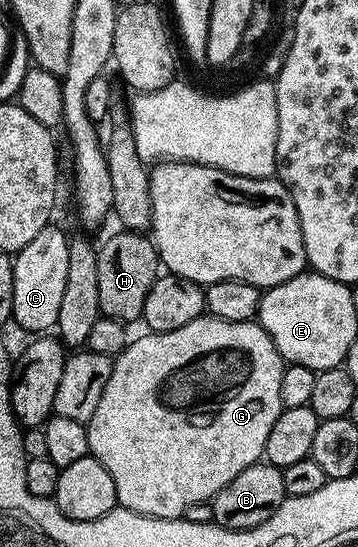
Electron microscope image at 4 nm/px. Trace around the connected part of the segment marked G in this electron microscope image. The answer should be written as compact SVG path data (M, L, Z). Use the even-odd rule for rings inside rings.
M203 317L196 321L188 321L188 325L184 325L180 329L156 331L145 334L146 335L140 336L139 339L131 338L129 342L127 342L126 348L124 348L124 350L114 359L112 377L108 377L108 385L104 385L104 393L100 393L100 405L96 405L96 413L91 417L89 423L86 424L88 445L90 446L90 454L100 461L100 465L104 465L104 469L108 469L108 473L112 473L112 481L116 485L118 506L125 507L126 510L135 511L141 515L151 515L154 519L181 519L185 516L186 510L189 509L189 507L211 502L214 495L220 493L220 489L224 489L224 485L228 485L228 481L232 481L232 477L240 477L240 473L244 473L244 469L248 469L251 465L259 462L259 460L265 456L268 433L272 433L272 425L276 425L276 421L284 409L282 402L280 401L280 383L284 370L284 360L280 357L276 345L272 345L272 337L268 337L268 333L256 321L245 323L244 321L224 321L223 319L216 319L213 317Z

